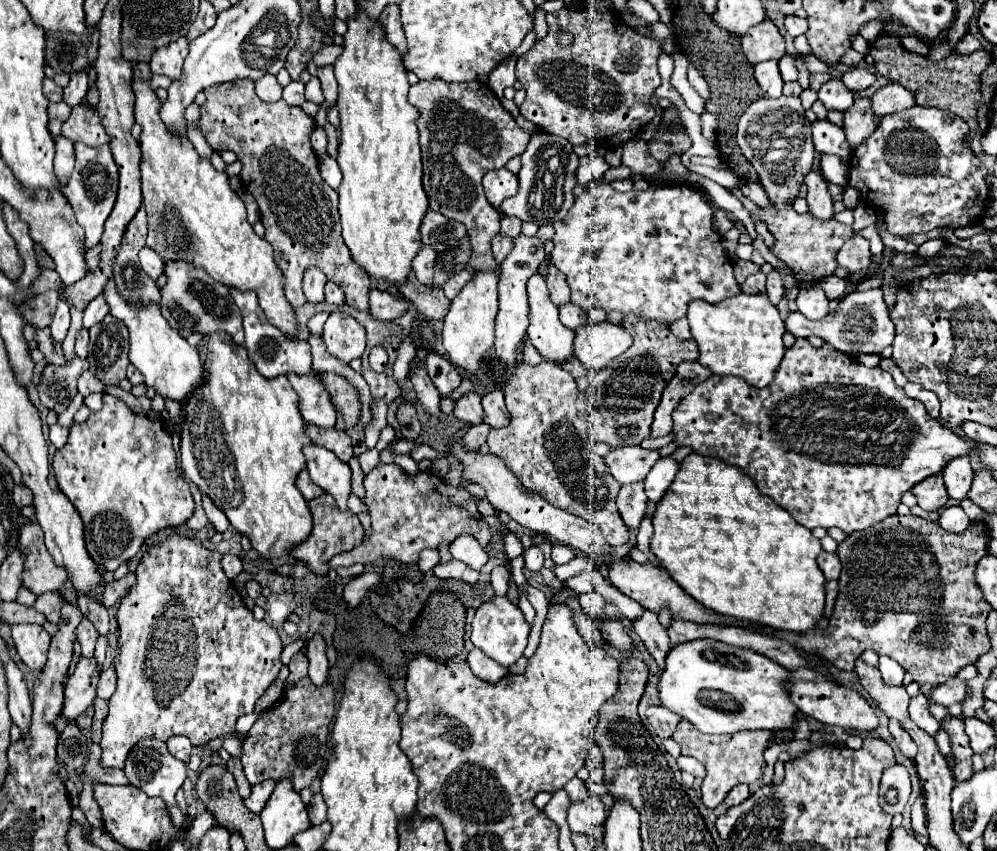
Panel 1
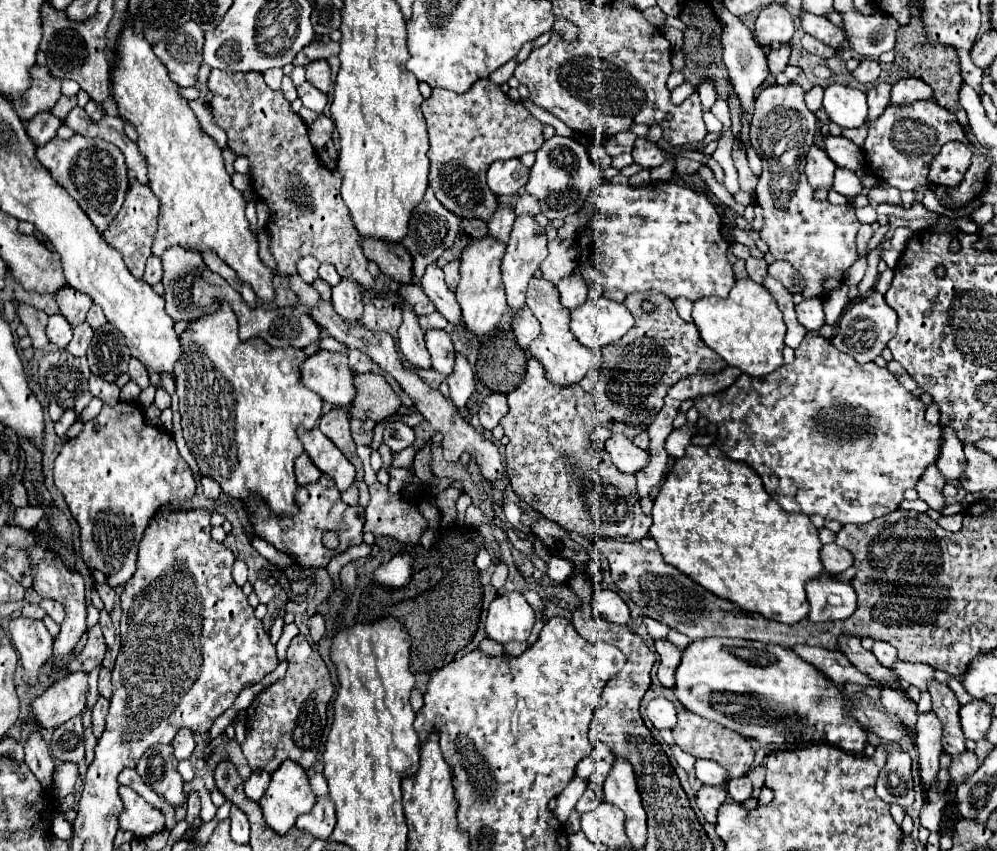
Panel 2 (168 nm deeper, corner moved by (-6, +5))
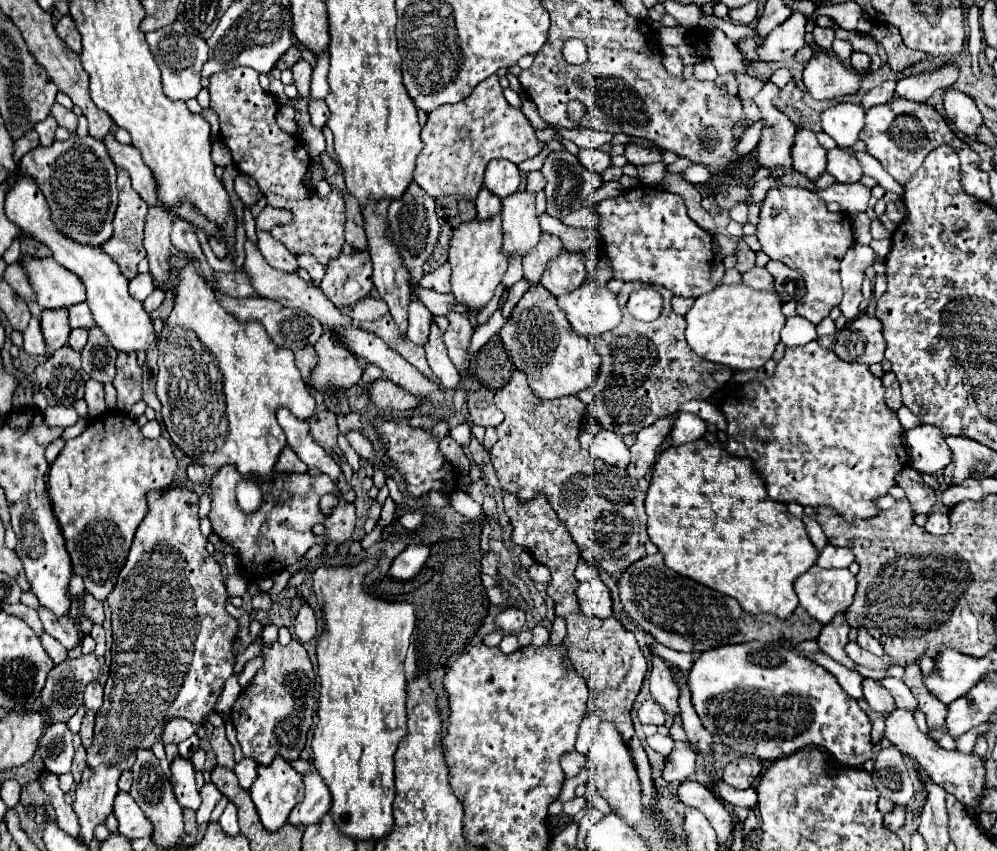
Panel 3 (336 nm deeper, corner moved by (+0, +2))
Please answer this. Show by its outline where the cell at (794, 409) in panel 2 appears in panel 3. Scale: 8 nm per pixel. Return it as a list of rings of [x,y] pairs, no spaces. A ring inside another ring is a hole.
[[[818,341],[804,347],[786,349],[772,377],[752,381],[742,387],[742,393],[722,405],[728,419],[726,449],[736,457],[754,459],[754,469],[764,477],[768,495],[776,501],[798,501],[800,505],[830,505],[846,521],[870,519],[878,513],[874,499],[886,495],[896,485],[894,477],[908,463],[902,445],[904,429],[884,403],[884,387],[866,365],[846,363],[832,349],[824,349]]]

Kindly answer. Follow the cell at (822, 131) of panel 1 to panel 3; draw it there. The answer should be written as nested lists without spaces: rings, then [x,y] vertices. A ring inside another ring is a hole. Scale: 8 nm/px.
[[[842,149],[828,151],[828,173],[832,173],[840,183],[858,183],[864,177],[856,157]]]

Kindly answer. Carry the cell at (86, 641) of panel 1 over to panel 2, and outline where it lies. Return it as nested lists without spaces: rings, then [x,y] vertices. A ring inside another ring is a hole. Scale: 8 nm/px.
[[[96,624],[96,626],[92,626],[92,628],[88,630],[88,642],[86,642],[82,654],[70,660],[68,670],[70,670],[70,672],[76,672],[76,670],[90,672],[94,666],[98,666],[98,664],[102,662],[104,654],[106,654],[106,642],[104,642],[100,624]]]

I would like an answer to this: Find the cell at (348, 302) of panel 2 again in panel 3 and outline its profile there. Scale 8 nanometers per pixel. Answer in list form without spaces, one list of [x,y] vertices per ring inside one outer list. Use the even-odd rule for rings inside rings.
[[[354,249],[350,255],[340,253],[336,259],[332,259],[332,263],[328,263],[326,267],[326,275],[320,281],[320,289],[322,293],[336,305],[336,307],[348,307],[354,305],[356,301],[364,299],[370,295],[372,291],[372,261],[370,255],[366,251],[358,251]]]

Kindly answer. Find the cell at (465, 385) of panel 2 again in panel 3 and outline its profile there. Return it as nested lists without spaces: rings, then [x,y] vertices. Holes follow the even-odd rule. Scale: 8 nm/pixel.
[[[430,323],[430,335],[428,335],[428,343],[424,345],[426,349],[426,359],[430,369],[434,371],[434,375],[440,377],[442,387],[444,389],[454,389],[460,381],[458,369],[454,367],[454,363],[450,361],[444,341],[442,341],[442,331],[436,327],[436,323]]]

